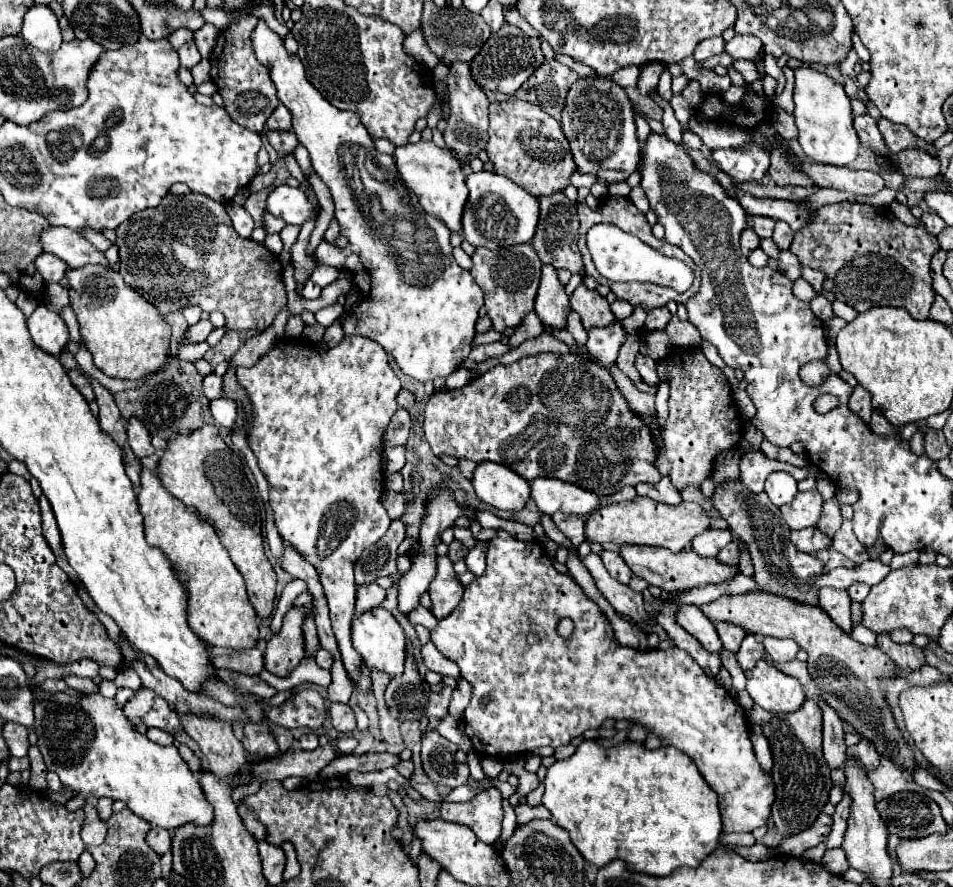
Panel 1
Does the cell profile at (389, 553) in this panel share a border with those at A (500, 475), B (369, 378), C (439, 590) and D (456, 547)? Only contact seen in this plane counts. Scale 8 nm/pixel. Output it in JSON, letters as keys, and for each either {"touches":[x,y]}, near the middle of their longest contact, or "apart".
{"A":"apart","B":{"touches":[364,549]},"C":"apart","D":"apart"}

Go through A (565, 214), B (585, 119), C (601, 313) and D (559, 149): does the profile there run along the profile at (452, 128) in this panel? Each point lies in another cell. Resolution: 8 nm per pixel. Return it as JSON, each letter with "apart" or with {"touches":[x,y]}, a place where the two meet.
{"A":"apart","B":"apart","C":"apart","D":{"touches":[487,126]}}

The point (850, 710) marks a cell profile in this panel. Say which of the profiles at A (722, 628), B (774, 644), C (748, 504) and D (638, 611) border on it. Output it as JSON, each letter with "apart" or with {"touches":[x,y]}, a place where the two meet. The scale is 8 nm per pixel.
{"A":{"touches":[732,624]},"B":{"touches":[782,638]},"C":{"touches":[791,599]},"D":"apart"}

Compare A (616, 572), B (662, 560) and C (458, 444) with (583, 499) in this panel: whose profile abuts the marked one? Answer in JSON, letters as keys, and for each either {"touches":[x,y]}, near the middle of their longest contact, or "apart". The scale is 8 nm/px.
{"A":"apart","B":"apart","C":{"touches":[568,482]}}

